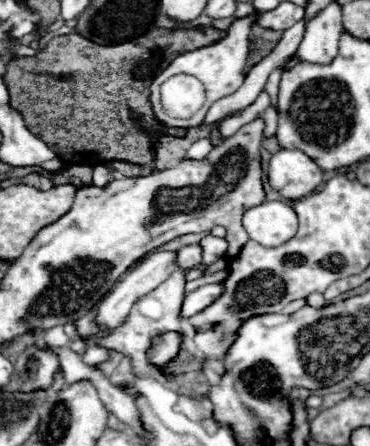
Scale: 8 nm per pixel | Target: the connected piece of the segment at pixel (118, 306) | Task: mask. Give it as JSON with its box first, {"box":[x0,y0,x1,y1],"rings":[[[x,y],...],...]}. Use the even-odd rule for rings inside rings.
{"box":[94,250,177,340],"rings":[[[155,250],[155,252],[149,252],[145,258],[141,258],[133,266],[133,270],[127,276],[123,276],[113,286],[113,290],[101,300],[99,314],[97,314],[97,324],[100,330],[94,335],[94,340],[107,335],[107,330],[119,326],[127,318],[127,312],[131,310],[131,304],[135,304],[135,300],[139,300],[139,296],[145,296],[147,292],[151,292],[151,288],[157,288],[175,270],[177,270],[177,252],[173,252],[173,250]]]}

